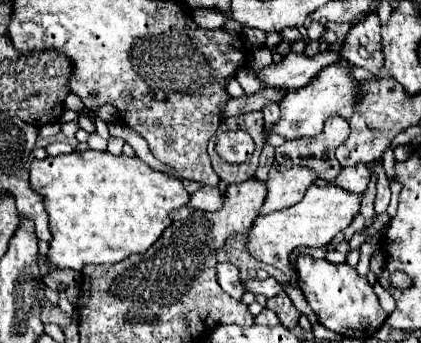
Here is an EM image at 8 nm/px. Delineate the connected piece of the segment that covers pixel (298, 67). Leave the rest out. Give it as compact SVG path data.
M324 51L314 57L288 53L280 63L258 71L258 79L270 87L280 89L300 89L306 87L324 67L340 61L340 51Z

